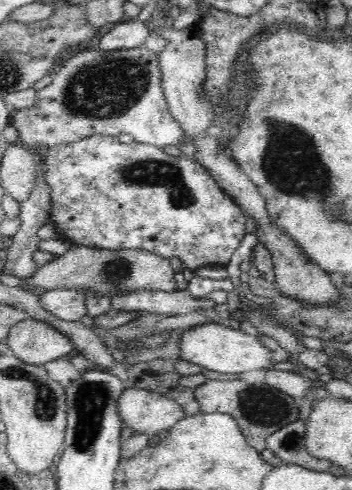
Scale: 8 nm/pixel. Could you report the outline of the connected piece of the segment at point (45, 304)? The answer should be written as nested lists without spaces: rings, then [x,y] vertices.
[[[55,289],[39,294],[39,303],[43,309],[67,321],[81,320],[85,314],[88,314],[85,299],[83,293],[69,289]]]

